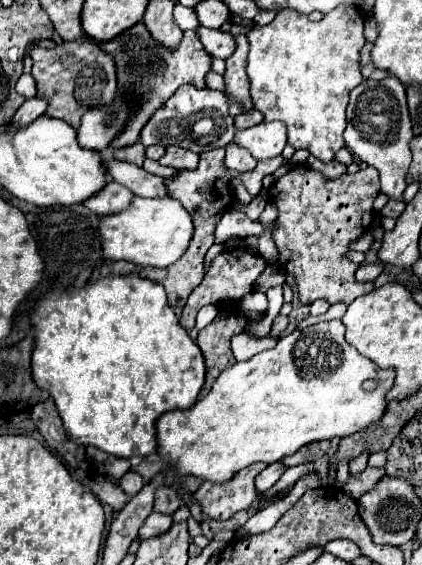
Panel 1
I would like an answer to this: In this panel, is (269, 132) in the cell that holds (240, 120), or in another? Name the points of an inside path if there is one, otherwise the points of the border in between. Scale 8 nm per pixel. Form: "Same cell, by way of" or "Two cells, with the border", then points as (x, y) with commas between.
Two cells, with the border (236, 130), (245, 130), (249, 127), (257, 126), (264, 120)

